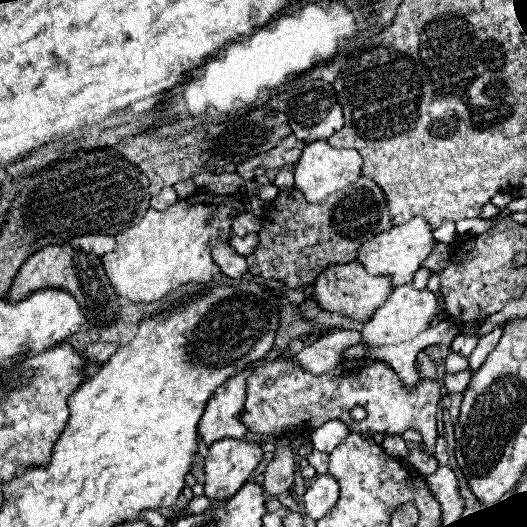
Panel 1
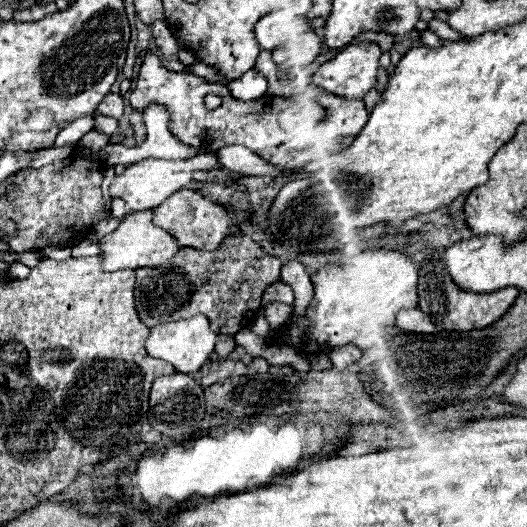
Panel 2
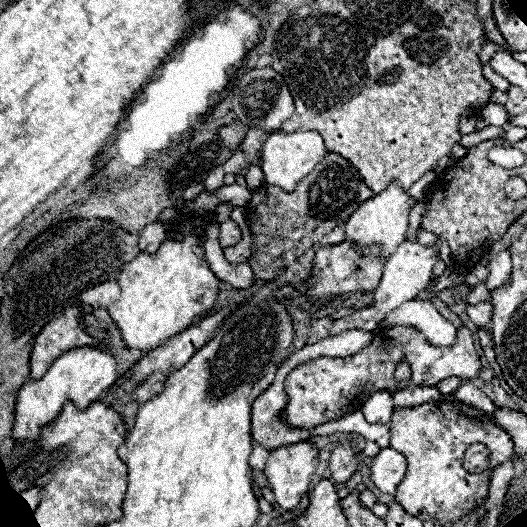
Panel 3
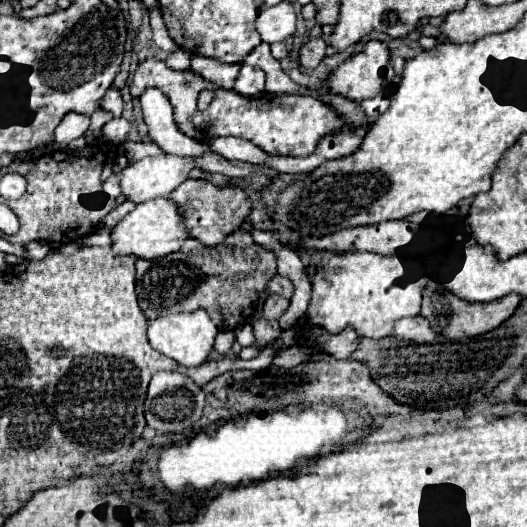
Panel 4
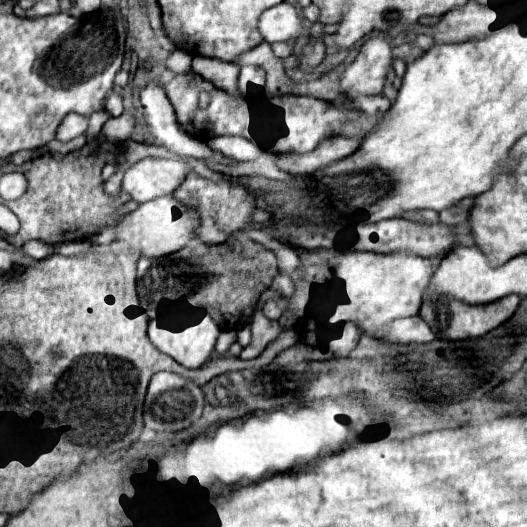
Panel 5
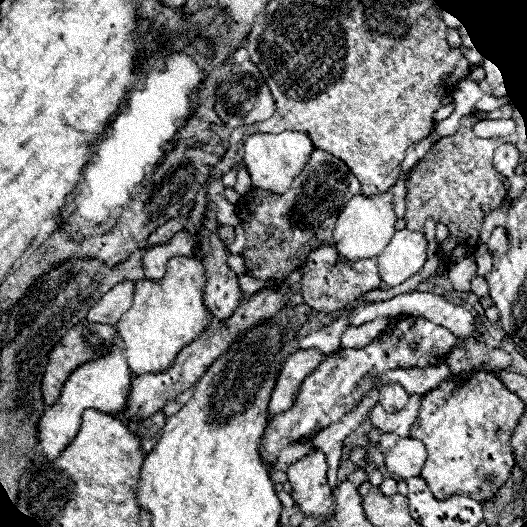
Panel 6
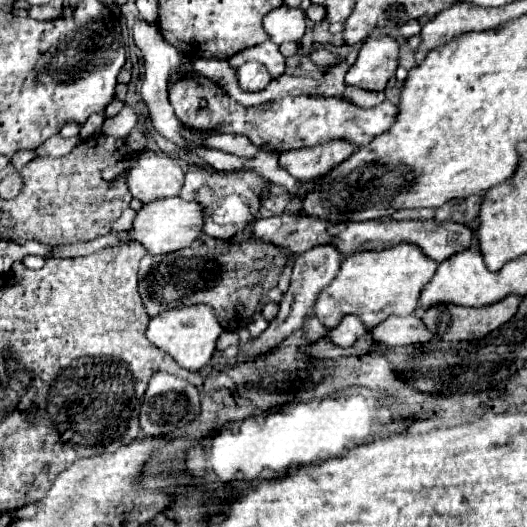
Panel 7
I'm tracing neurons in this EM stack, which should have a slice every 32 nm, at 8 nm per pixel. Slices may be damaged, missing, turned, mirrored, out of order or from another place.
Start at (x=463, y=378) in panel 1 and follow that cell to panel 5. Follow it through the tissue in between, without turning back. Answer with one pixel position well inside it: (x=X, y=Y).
(x=114, y=104)

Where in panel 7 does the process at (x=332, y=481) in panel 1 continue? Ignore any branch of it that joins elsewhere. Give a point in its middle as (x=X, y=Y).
(x=288, y=23)

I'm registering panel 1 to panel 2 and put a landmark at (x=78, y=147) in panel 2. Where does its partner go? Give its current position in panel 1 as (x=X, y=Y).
(x=476, y=332)

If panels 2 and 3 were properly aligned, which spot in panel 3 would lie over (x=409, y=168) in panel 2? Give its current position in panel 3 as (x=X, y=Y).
(x=191, y=421)

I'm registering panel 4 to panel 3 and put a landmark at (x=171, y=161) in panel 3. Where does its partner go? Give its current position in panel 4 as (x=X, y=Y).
(x=284, y=400)

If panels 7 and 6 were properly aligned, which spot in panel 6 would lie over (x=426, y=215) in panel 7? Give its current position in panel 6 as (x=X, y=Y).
(x=172, y=406)

